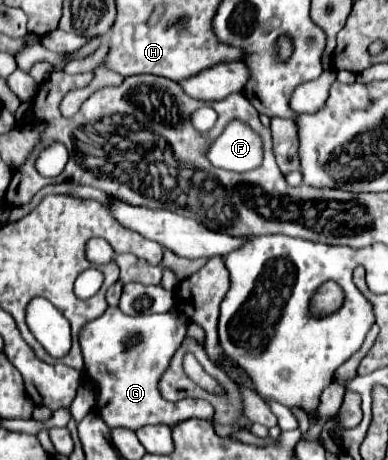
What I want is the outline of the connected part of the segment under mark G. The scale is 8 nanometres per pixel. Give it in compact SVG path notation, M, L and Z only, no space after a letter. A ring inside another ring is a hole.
M108 306L103 316L81 328L79 344L85 362L85 376L95 384L99 416L111 428L139 430L149 424L175 426L187 418L213 418L213 406L205 400L167 402L159 392L159 380L175 350L181 346L189 323L187 316L177 311L129 316L119 307Z

